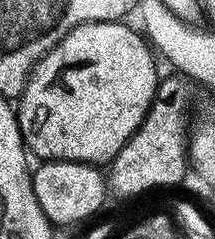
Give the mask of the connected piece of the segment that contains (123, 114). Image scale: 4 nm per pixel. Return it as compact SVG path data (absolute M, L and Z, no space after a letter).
M97 21L92 24L77 25L75 29L61 38L59 44L55 44L49 49L35 64L34 68L31 69L31 77L27 79L27 84L23 87L23 94L17 100L17 115L19 118L19 129L23 135L23 142L34 155L35 152L39 155L38 159L40 161L72 160L82 164L106 165L114 160L117 153L125 146L125 142L129 142L129 138L141 126L141 122L145 118L145 114L155 97L155 89L159 87L161 76L160 73L155 73L156 57L149 47L148 41L136 29L135 32L127 25L127 22L111 23L109 21Z

